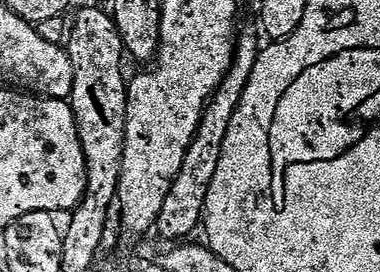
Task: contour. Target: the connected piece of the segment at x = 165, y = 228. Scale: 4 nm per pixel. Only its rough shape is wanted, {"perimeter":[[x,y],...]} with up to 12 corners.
{"perimeter":[[247,33],[200,115],[153,229],[183,243],[207,188],[261,42]]}

